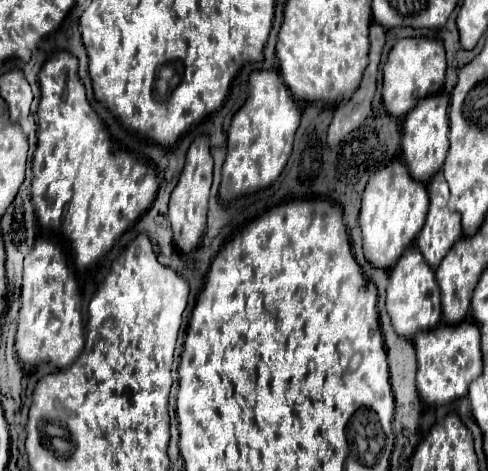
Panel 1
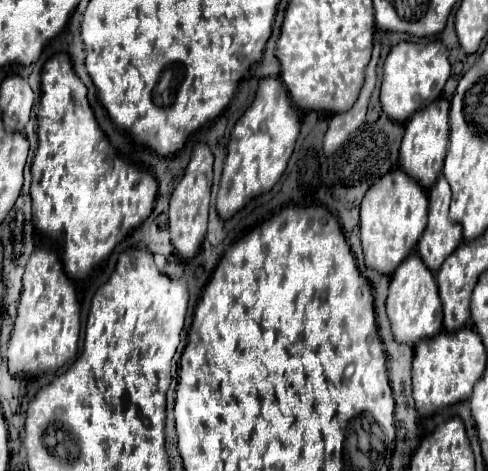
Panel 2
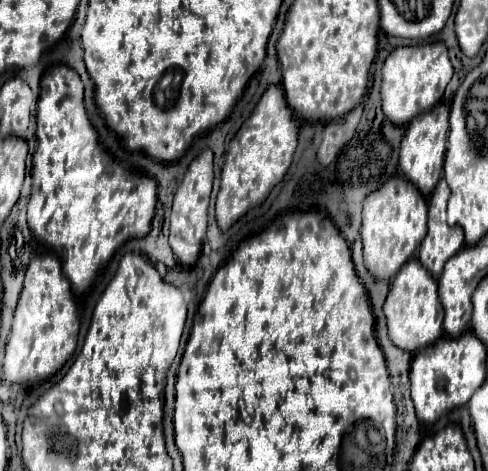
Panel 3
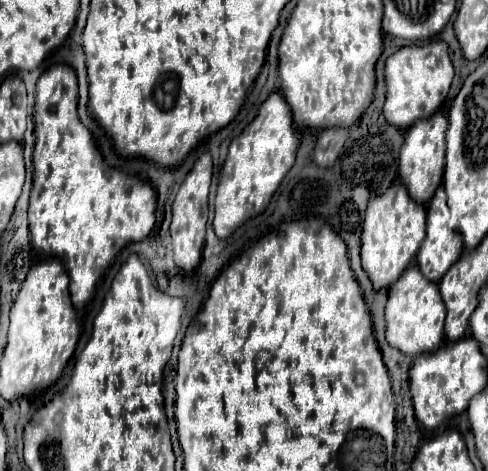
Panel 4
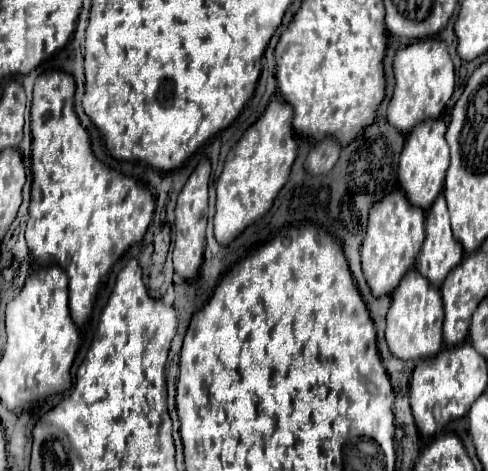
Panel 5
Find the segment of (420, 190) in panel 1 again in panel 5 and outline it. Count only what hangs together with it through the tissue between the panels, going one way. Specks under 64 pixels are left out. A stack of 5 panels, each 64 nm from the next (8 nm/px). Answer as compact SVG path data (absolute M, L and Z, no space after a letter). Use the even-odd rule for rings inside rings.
M396 190L388 194L380 204L376 204L376 208L372 208L360 256L366 282L374 296L388 296L394 292L402 276L414 268L422 242L424 242L424 210L412 208L412 204L404 200L402 192Z

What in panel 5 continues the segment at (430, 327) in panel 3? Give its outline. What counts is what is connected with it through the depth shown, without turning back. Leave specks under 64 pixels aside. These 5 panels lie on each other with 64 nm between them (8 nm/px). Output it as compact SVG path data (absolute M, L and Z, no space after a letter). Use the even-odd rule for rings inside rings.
M410 270L400 286L392 292L392 306L388 310L388 326L386 326L386 342L390 352L398 360L422 360L436 356L442 346L442 318L444 318L444 308L442 308L442 296L440 290L434 292L428 280L424 276L418 276L416 270Z

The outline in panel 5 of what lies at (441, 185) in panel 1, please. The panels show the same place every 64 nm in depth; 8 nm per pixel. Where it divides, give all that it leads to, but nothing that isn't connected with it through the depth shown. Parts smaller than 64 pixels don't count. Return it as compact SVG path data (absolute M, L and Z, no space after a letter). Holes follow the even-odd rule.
M440 194L426 212L426 240L416 260L416 270L434 286L440 288L452 268L464 258L464 248L454 240L446 200Z

